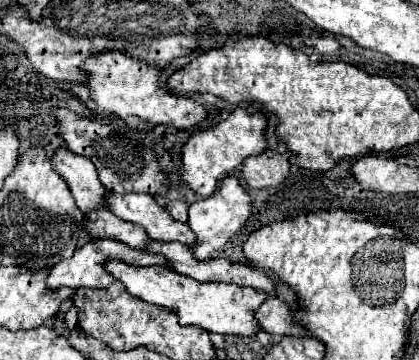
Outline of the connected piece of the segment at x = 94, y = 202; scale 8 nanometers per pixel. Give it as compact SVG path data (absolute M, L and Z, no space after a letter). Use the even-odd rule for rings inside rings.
M61 149L53 155L51 161L61 177L67 179L75 203L83 213L103 209L107 189L101 185L95 165L87 157L75 155L69 149Z

